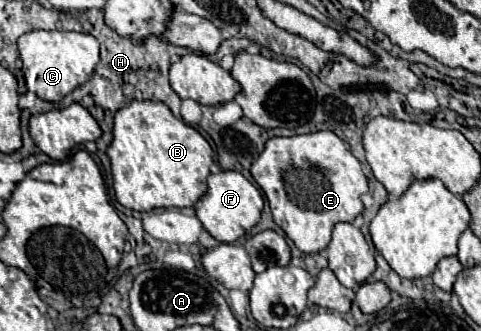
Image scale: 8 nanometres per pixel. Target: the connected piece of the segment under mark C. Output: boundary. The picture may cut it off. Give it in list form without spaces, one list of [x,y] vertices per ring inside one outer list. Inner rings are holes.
[[[28,31],[18,39],[20,59],[24,63],[26,87],[44,101],[60,101],[64,95],[86,83],[100,61],[96,37],[70,31]]]

